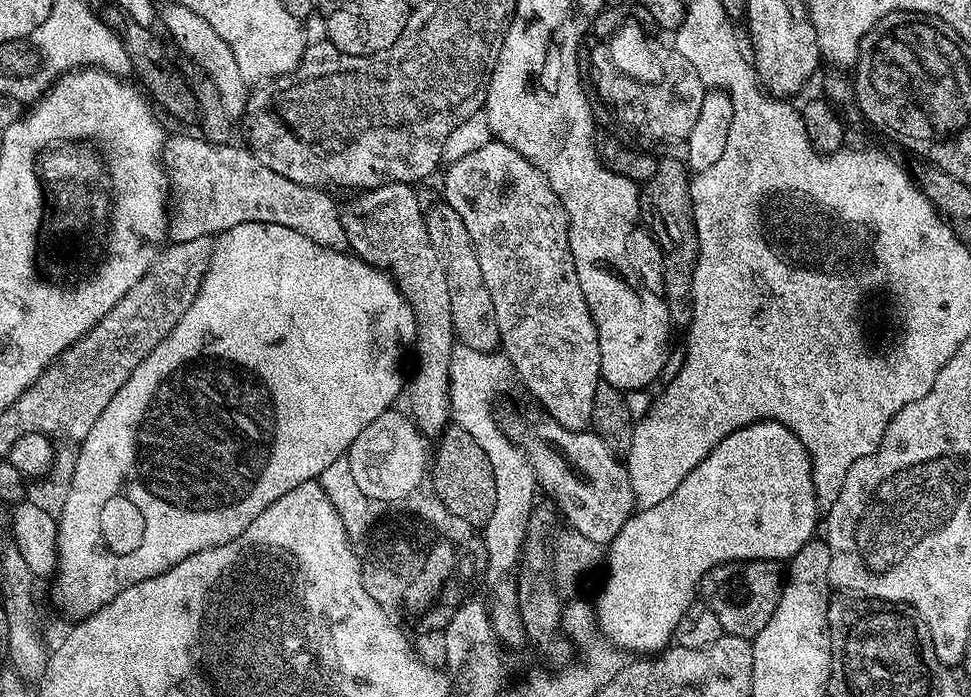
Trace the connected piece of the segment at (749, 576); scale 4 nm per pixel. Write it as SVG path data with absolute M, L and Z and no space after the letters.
M768 558L725 560L722 564L715 564L701 578L698 592L702 603L705 608L718 614L718 622L722 622L727 635L755 638L766 622L770 622L782 591L781 569L779 572L771 562Z

